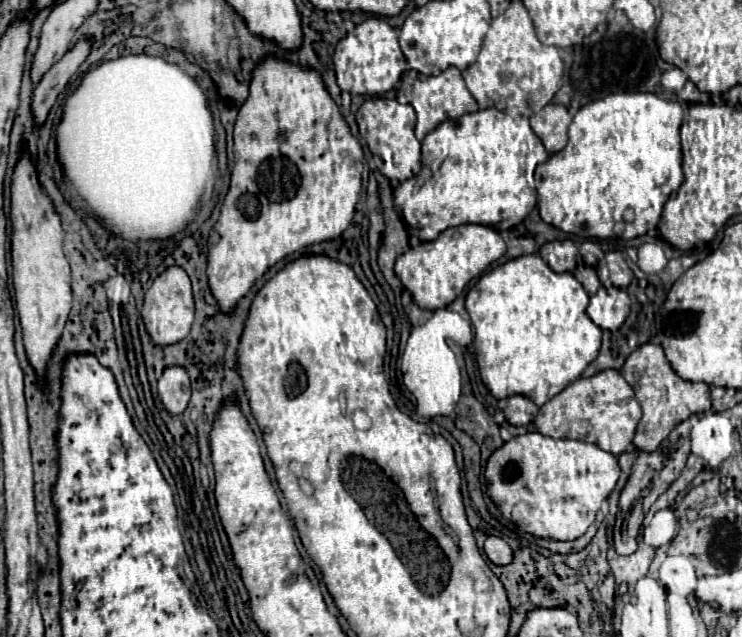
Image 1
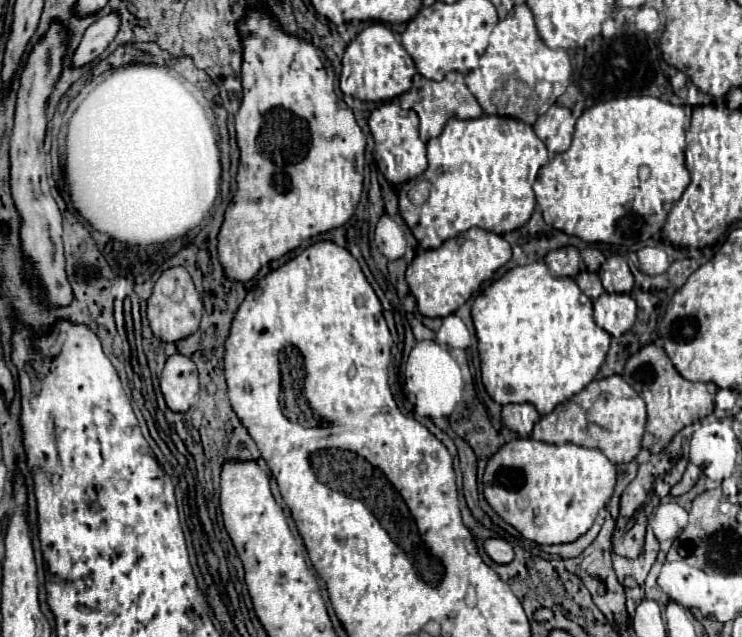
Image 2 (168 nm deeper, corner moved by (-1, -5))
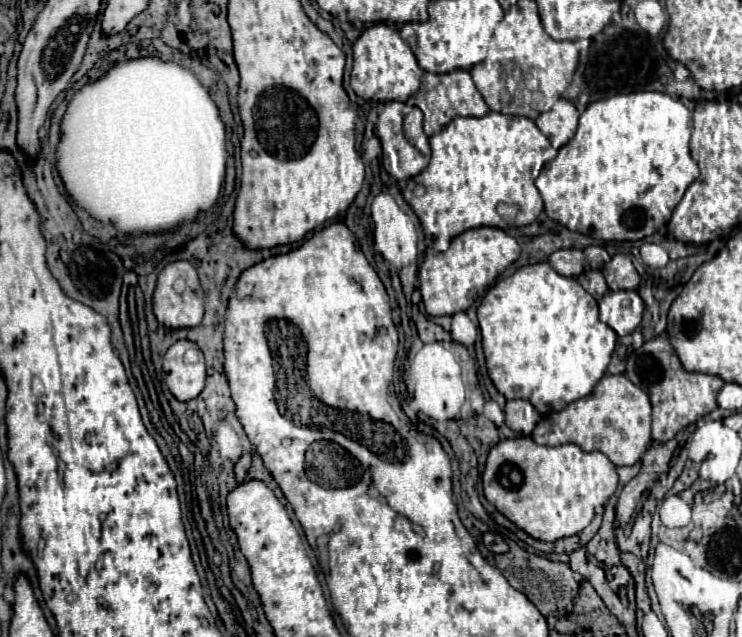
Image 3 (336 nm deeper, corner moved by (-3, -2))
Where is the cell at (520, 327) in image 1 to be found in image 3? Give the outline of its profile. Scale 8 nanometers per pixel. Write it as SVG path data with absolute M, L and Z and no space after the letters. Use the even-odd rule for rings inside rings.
M547 262L523 266L509 278L499 280L483 296L477 316L487 370L495 388L505 398L529 400L539 414L559 412L567 404L591 394L595 384L603 378L617 344L617 334L599 320L595 298L587 294L575 278L557 274Z

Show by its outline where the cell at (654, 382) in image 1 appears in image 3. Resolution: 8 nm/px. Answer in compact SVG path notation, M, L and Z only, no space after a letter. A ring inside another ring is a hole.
M661 334L653 340L645 342L637 354L631 354L627 358L625 376L631 382L635 382L639 388L649 390L651 404L655 404L655 408L653 408L653 440L657 440L657 442L671 440L683 426L713 412L717 408L717 390L721 390L721 386L725 384L719 376L687 372L681 366L667 334Z

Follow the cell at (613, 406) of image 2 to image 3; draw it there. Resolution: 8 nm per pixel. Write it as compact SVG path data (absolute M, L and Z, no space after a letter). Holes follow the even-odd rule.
M603 376L593 392L567 408L543 416L531 438L543 446L561 446L573 442L585 452L599 450L615 466L633 466L651 444L651 402L649 394L635 386L627 376Z

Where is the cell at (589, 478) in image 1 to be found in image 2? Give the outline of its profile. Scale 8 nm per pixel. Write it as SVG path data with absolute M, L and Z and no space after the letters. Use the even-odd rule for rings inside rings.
M527 437L505 443L487 461L483 495L497 515L525 539L539 545L561 545L577 541L591 529L597 513L613 495L615 479L615 465L599 449L573 443L549 445Z

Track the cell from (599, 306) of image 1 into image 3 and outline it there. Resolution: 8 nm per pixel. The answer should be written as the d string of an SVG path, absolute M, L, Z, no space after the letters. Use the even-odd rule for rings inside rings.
M609 290L599 302L601 322L609 324L617 332L617 336L631 334L639 326L643 310L645 304L633 290Z

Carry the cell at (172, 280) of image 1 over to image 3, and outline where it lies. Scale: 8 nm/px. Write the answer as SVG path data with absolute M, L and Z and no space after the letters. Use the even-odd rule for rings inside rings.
M179 260L163 268L153 294L153 312L157 316L157 322L167 328L191 328L203 320L203 288L191 262Z

